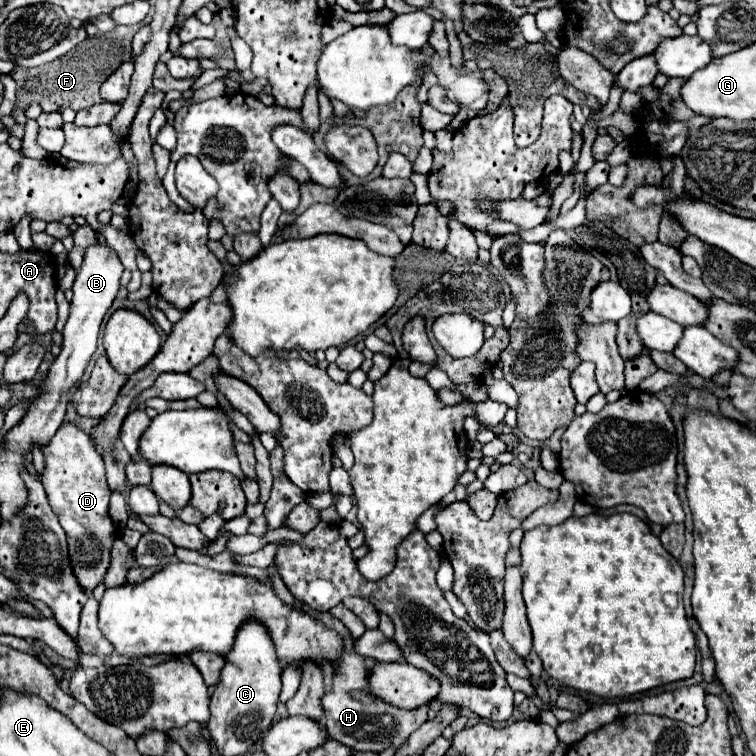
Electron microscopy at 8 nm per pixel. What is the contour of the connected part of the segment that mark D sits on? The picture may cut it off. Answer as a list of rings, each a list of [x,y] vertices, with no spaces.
[[[62,424],[54,438],[42,448],[42,454],[46,466],[40,472],[40,480],[44,484],[48,504],[66,532],[72,572],[76,572],[80,586],[84,586],[86,592],[92,592],[110,568],[110,550],[120,534],[120,528],[108,514],[110,488],[106,484],[104,460],[90,436],[74,424]]]

